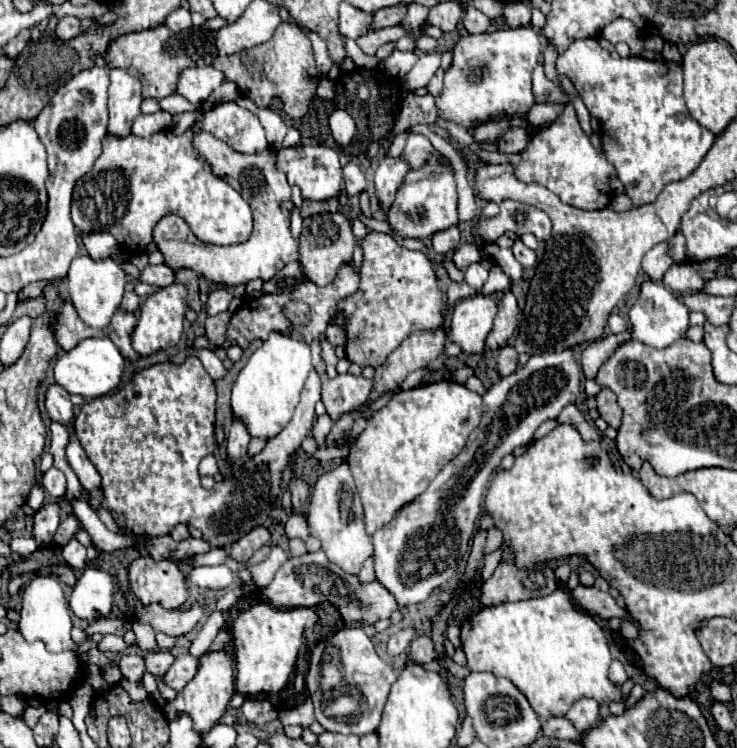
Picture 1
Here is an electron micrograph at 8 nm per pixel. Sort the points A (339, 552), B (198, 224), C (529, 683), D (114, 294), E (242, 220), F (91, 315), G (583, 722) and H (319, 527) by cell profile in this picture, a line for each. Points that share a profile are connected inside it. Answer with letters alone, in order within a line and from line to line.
A H
B E
C
D F
G

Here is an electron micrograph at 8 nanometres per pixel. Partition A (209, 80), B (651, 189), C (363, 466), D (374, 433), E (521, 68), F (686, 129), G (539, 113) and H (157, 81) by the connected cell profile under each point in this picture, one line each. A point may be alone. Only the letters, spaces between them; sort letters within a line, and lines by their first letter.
A
B F
C D
E
G
H

